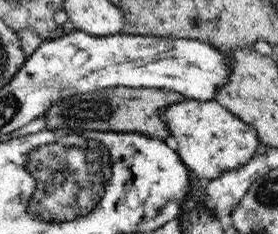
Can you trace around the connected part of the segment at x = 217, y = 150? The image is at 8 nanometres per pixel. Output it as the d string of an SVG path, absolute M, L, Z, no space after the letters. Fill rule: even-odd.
M190 99L188 102L166 108L162 111L162 116L168 123L172 136L179 143L179 150L176 153L185 167L199 180L205 182L218 180L223 174L246 166L249 160L257 156L259 145L262 144L253 126L242 122L214 99L211 101Z

